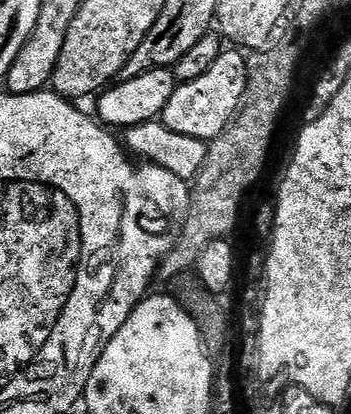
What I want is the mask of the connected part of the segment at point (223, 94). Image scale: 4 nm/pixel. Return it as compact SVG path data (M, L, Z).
M225 49L224 53L218 56L218 60L214 60L214 65L203 76L198 76L198 80L181 82L177 85L174 96L170 96L162 115L164 126L170 128L170 132L194 136L206 143L211 142L235 118L244 100L247 79L247 57L239 49Z

